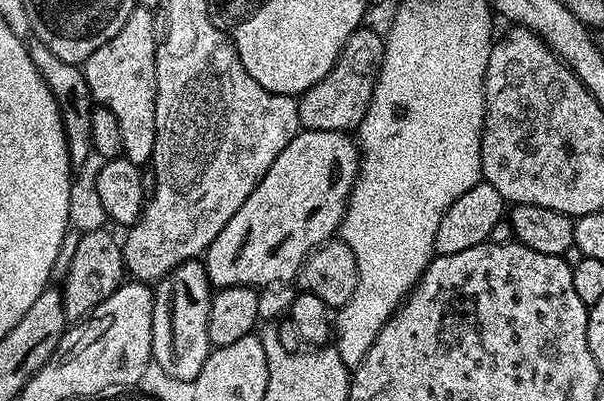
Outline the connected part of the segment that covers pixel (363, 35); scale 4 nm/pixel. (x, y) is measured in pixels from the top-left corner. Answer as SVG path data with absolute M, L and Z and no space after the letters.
M368 25L359 26L343 46L333 69L303 95L298 96L299 125L309 131L350 132L361 125L373 97L375 82L383 60L384 36Z

